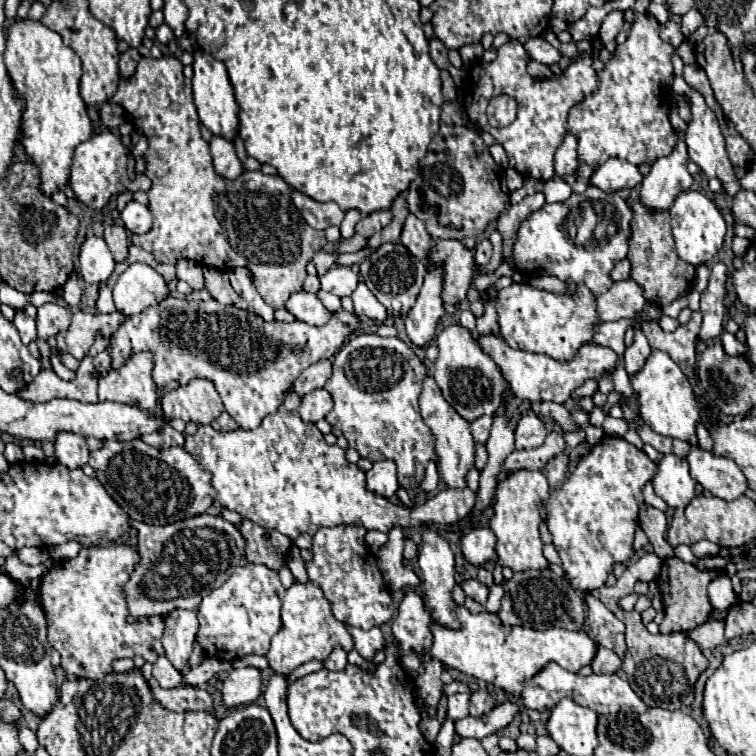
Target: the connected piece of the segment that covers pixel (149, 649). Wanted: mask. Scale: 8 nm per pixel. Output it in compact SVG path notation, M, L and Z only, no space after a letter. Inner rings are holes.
M105 544L81 548L77 558L57 562L41 576L39 600L49 624L49 642L61 654L61 666L77 678L99 680L111 674L111 662L141 654L155 662L163 654L161 634L163 618L153 616L149 622L129 622L123 598L123 584L139 562L139 554L127 544Z

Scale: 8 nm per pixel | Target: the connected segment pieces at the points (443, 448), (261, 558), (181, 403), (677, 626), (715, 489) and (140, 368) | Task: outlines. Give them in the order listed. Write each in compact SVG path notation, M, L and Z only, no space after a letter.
M427 376L423 382L423 392L419 396L419 408L421 408L421 416L425 420L425 424L431 428L433 436L435 436L435 452L439 456L439 472L443 476L443 480L447 482L449 488L465 488L465 476L467 472L473 468L473 460L475 460L475 440L471 436L469 430L469 422L463 420L441 396L439 386L435 384L433 376Z
M245 520L243 524L239 524L239 530L247 540L245 556L249 562L265 564L267 568L279 570L281 564L289 560L291 540L281 532L265 530L263 526L253 524L251 520Z
M191 380L187 386L163 394L161 408L169 420L181 418L183 422L195 422L199 426L211 424L223 412L221 398L207 380Z
M667 558L663 560L661 566L661 574L657 578L663 602L665 602L665 618L659 624L659 630L663 634L671 634L671 632L689 632L699 624L705 624L713 612L713 606L709 604L709 596L707 596L707 586L709 582L717 576L719 572L707 572L707 570L697 570L693 564L685 564L679 558Z
M697 444L691 446L687 462L691 466L691 478L717 498L735 500L749 488L745 474L733 460L717 458L711 452L701 450Z
M141 352L133 354L123 368L111 370L105 378L99 378L99 400L101 402L119 402L119 404L133 404L141 410L149 412L149 416L157 414L157 386L151 378L153 370L153 354Z

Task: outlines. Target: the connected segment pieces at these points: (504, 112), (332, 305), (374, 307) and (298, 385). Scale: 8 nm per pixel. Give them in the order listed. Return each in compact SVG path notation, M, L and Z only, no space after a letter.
M495 96L489 102L487 116L489 116L489 124L495 128L507 126L517 116L517 102L511 96Z
M319 290L317 292L317 298L325 304L325 308L329 308L331 312L339 312L341 310L341 300L339 300L339 296L335 296L335 294L331 294L331 292L325 292L325 290Z
M359 282L355 292L351 294L353 304L355 304L355 314L359 318L371 318L371 320L387 320L387 308L373 296L373 292L369 292L369 288L365 286L365 282Z
M321 360L317 364L311 364L309 368L305 368L305 372L293 382L291 390L297 392L299 396L305 396L315 388L323 388L329 376L331 376L331 362Z

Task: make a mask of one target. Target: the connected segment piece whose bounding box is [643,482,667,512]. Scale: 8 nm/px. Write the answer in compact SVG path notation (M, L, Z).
M649 482L649 484L645 484L645 488L643 488L643 500L647 502L647 504L651 504L651 506L655 506L655 508L659 508L659 510L667 510L667 504L653 492L653 484Z

